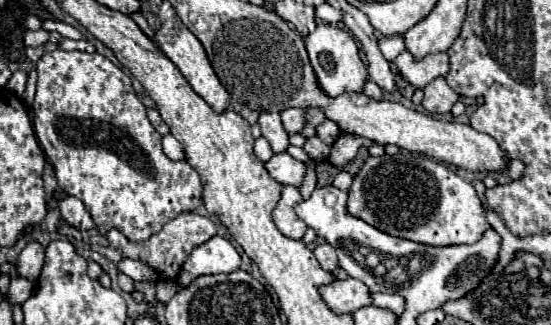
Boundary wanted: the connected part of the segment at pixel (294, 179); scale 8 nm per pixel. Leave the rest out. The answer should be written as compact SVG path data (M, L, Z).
M281 153L281 155L273 155L267 163L265 169L269 171L269 175L281 183L281 185L293 185L293 187L301 187L303 177L307 173L307 165L293 159L289 153Z

